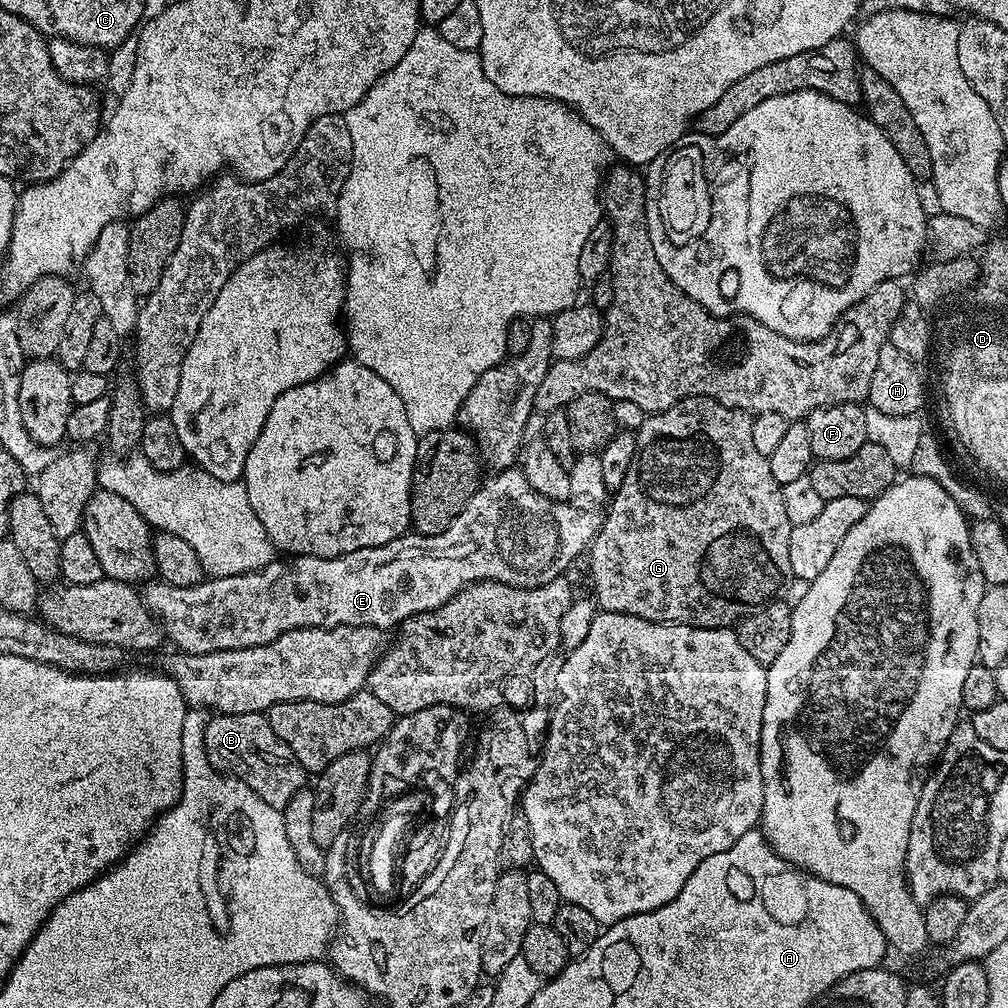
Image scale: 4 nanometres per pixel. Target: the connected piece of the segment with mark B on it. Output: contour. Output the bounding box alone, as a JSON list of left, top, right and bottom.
[204,712,305,810]

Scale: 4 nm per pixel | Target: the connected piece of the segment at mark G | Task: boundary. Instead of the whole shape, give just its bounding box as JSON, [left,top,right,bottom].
[586,396,793,628]

